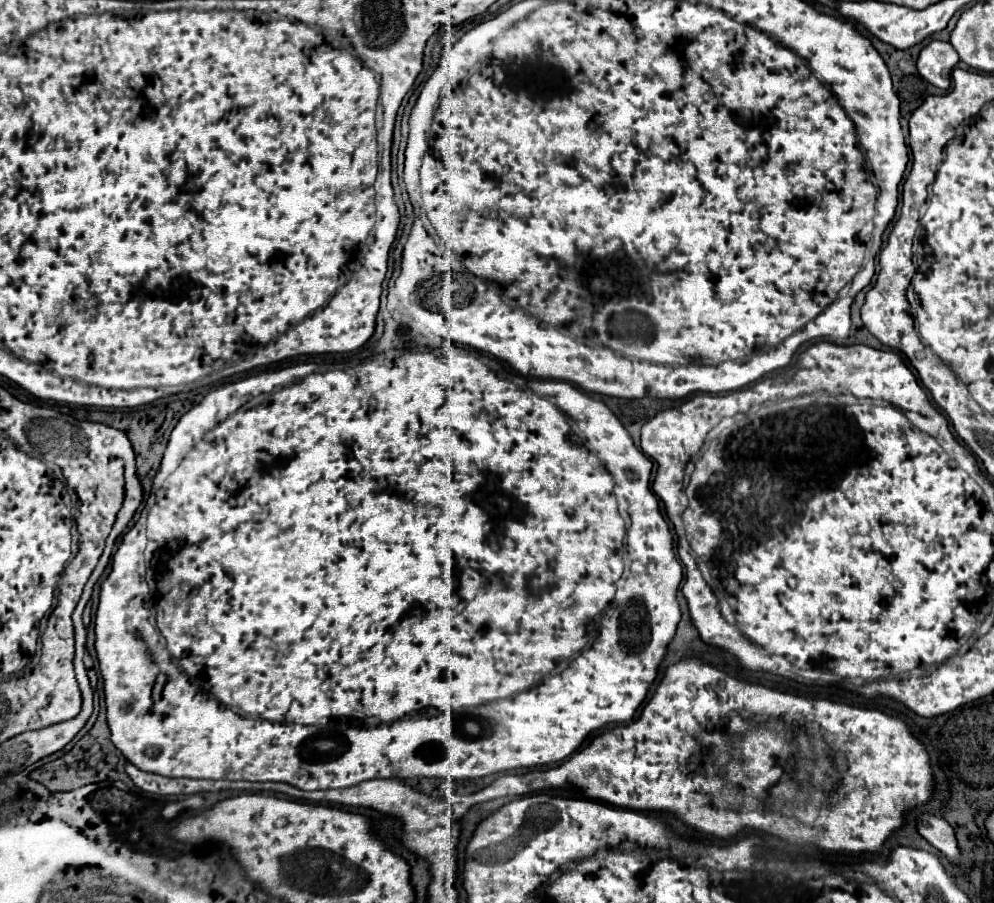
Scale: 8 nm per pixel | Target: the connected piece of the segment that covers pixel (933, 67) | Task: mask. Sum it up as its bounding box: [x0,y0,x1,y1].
[918,40,958,90]

